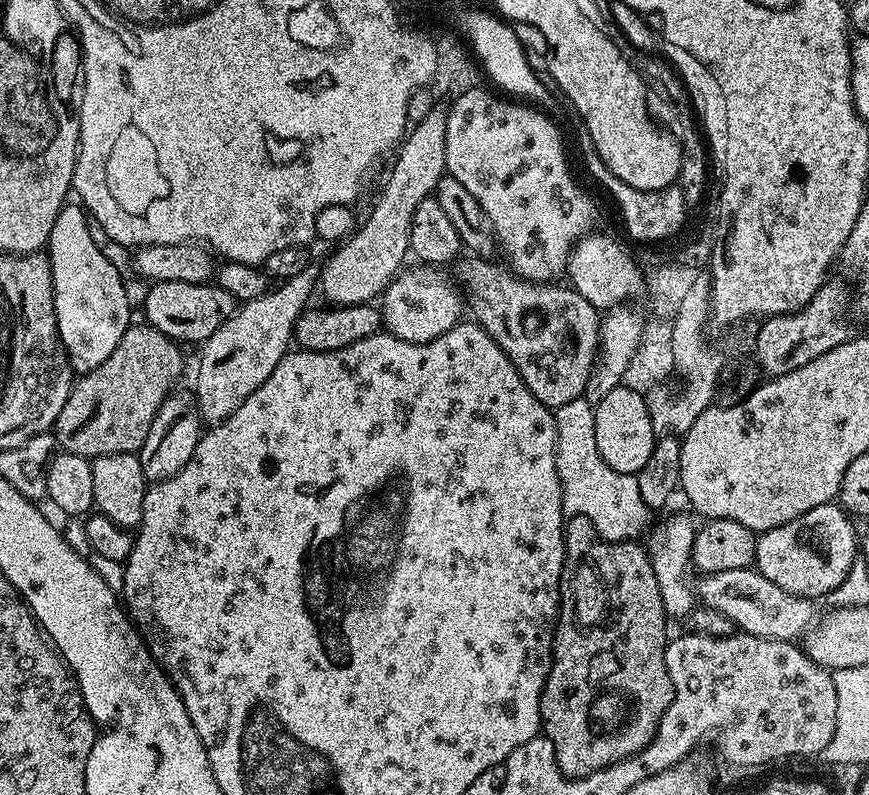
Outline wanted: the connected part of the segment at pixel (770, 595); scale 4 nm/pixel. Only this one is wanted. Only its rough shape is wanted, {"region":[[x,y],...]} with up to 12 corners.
{"region":[[755,567],[701,575],[699,603],[741,632],[792,642],[813,601]]}

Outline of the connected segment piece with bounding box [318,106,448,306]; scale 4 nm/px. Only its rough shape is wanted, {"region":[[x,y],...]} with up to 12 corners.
{"region":[[448,108],[407,129],[380,201],[320,268],[329,305],[375,301],[446,174]]}

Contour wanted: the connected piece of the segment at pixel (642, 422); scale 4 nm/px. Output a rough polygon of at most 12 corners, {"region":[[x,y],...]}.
{"region":[[616,387],[594,404],[598,454],[637,474],[658,436],[645,393]]}

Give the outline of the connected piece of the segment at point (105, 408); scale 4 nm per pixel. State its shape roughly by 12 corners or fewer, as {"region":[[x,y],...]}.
{"region":[[133,323],[73,383],[60,452],[139,453],[184,368]]}

